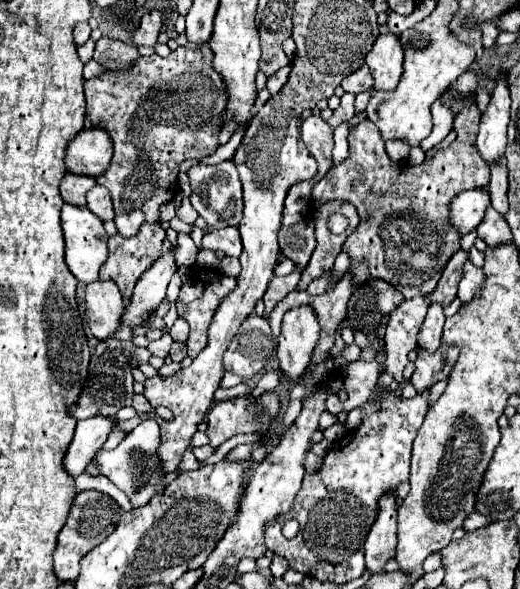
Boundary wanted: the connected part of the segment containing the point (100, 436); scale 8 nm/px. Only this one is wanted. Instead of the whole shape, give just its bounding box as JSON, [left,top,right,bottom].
[64,416,114,476]

